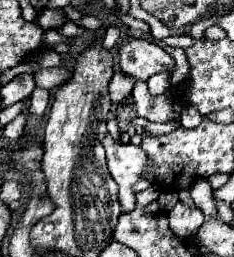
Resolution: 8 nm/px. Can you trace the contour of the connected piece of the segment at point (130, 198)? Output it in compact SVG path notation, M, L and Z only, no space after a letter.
M109 134L103 138L103 146L107 152L109 172L119 186L119 204L123 212L131 212L135 210L133 186L141 178L141 174L149 170L151 160L143 150L139 150L139 146L115 142Z

